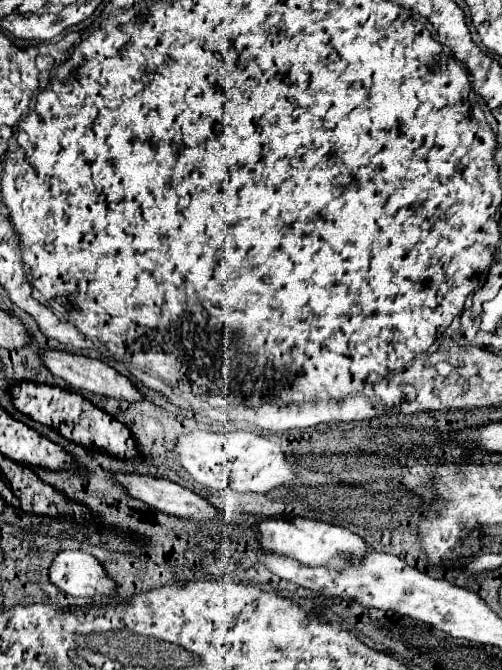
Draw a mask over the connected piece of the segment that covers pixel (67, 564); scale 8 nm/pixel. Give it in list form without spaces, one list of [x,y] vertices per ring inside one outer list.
[[[62,551],[50,567],[50,581],[72,597],[116,597],[116,581],[84,551]]]

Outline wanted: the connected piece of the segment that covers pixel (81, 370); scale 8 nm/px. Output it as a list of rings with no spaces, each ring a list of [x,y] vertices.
[[[44,351],[44,365],[58,377],[62,377],[68,385],[72,385],[74,389],[84,389],[84,391],[92,391],[92,393],[98,393],[98,395],[106,395],[106,397],[114,397],[114,399],[120,399],[120,401],[130,401],[130,403],[136,403],[136,401],[148,401],[144,393],[140,393],[136,389],[136,385],[120,375],[116,369],[112,369],[110,365],[98,361],[98,359],[90,359],[90,357],[84,357],[84,355],[70,355],[66,351]]]

